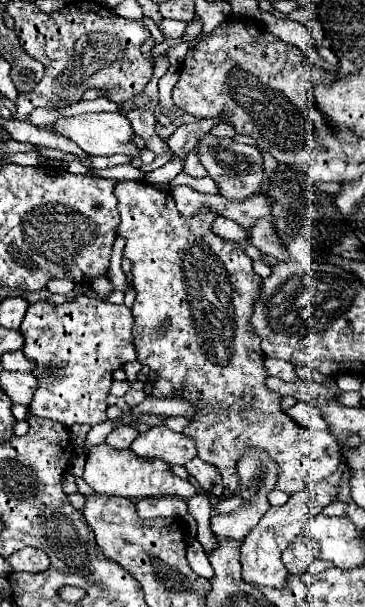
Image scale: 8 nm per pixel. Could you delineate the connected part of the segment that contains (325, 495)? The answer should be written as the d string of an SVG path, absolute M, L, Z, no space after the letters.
M319 482L315 486L305 488L303 492L291 494L287 504L279 506L279 508L269 508L263 518L259 520L259 524L251 530L251 534L245 536L245 542L241 546L241 566L243 566L243 580L251 586L261 584L261 586L275 586L275 588L283 588L285 578L287 578L287 568L283 568L281 562L281 554L283 548L287 548L287 544L291 544L291 540L295 540L295 536L301 534L303 526L307 520L311 520L313 516L317 516L327 504L337 500L337 486L329 484L329 482Z

